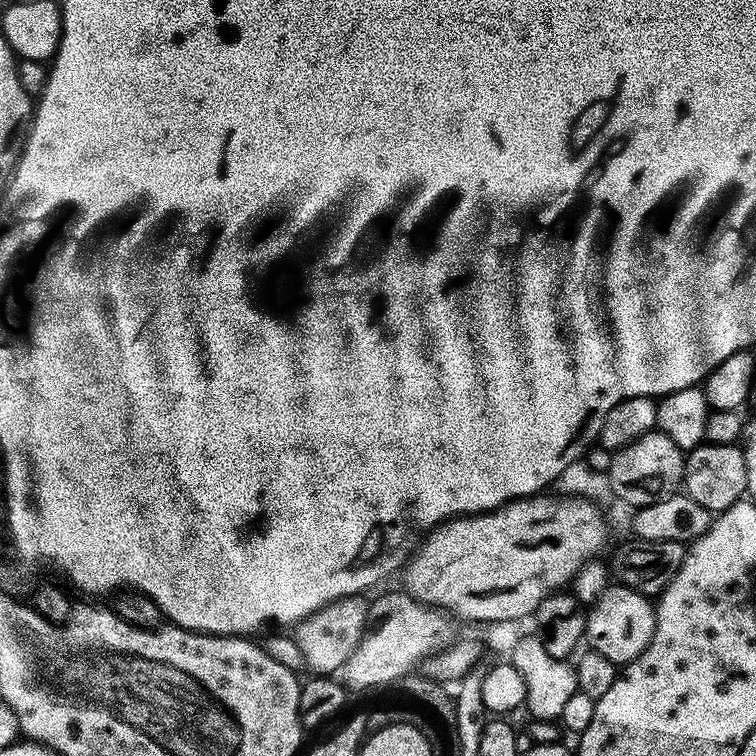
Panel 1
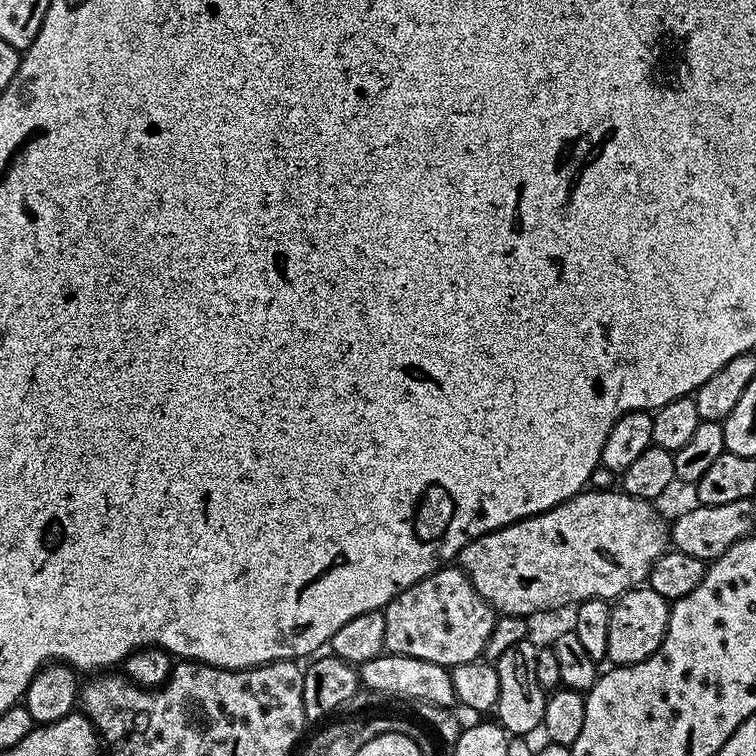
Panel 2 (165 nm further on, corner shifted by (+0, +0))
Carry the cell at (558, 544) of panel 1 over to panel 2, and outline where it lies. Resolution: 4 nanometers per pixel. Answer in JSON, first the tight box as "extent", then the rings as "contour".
{"extent":[459,490,670,617],"contour":[[[585,490],[549,512],[508,524],[472,540],[460,551],[459,567],[463,568],[474,590],[497,613],[527,617],[534,611],[552,607],[578,605],[584,600],[615,601],[647,581],[650,566],[670,544],[670,528],[656,513],[657,505],[628,496],[623,490],[598,492]]]}

